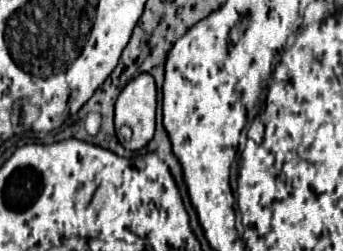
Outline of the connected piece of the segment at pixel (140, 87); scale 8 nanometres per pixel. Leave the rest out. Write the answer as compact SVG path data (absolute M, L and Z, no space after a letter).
M150 73L138 75L134 81L122 89L116 101L116 129L130 125L134 135L128 149L138 151L154 137L156 125L156 83Z

